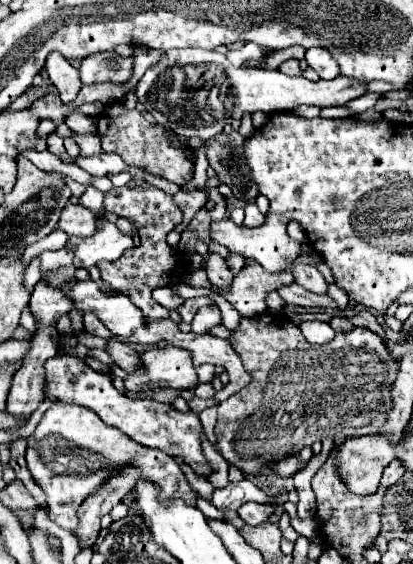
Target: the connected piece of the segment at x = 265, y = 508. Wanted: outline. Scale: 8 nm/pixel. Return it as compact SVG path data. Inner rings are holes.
M256 501L244 503L244 505L238 509L238 515L240 515L242 521L248 523L248 525L258 525L258 523L266 521L272 513L274 513L274 507L272 507L272 505L260 505L260 503L256 503Z

